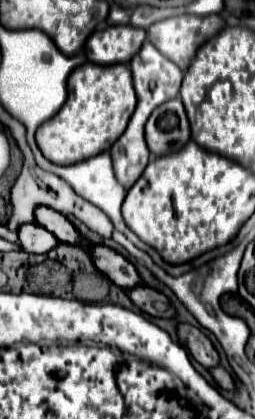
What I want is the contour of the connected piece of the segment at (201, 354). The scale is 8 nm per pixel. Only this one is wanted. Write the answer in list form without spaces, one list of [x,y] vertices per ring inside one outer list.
[[[178,323],[176,333],[178,333],[178,339],[180,339],[180,345],[186,347],[190,351],[190,355],[198,363],[202,363],[206,369],[220,363],[220,357],[214,349],[212,341],[198,327],[194,327],[190,323]]]

